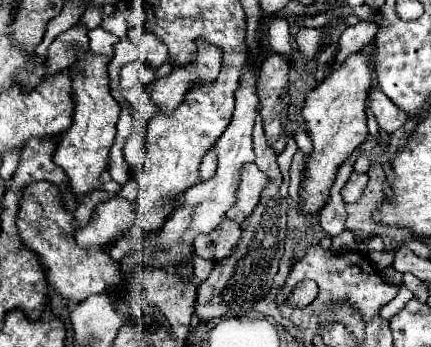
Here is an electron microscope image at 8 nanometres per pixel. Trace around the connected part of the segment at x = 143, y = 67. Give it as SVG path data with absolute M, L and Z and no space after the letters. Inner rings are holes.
M139 57L137 61L131 61L119 69L119 87L131 89L139 81L153 81L155 69L145 61L145 57Z

